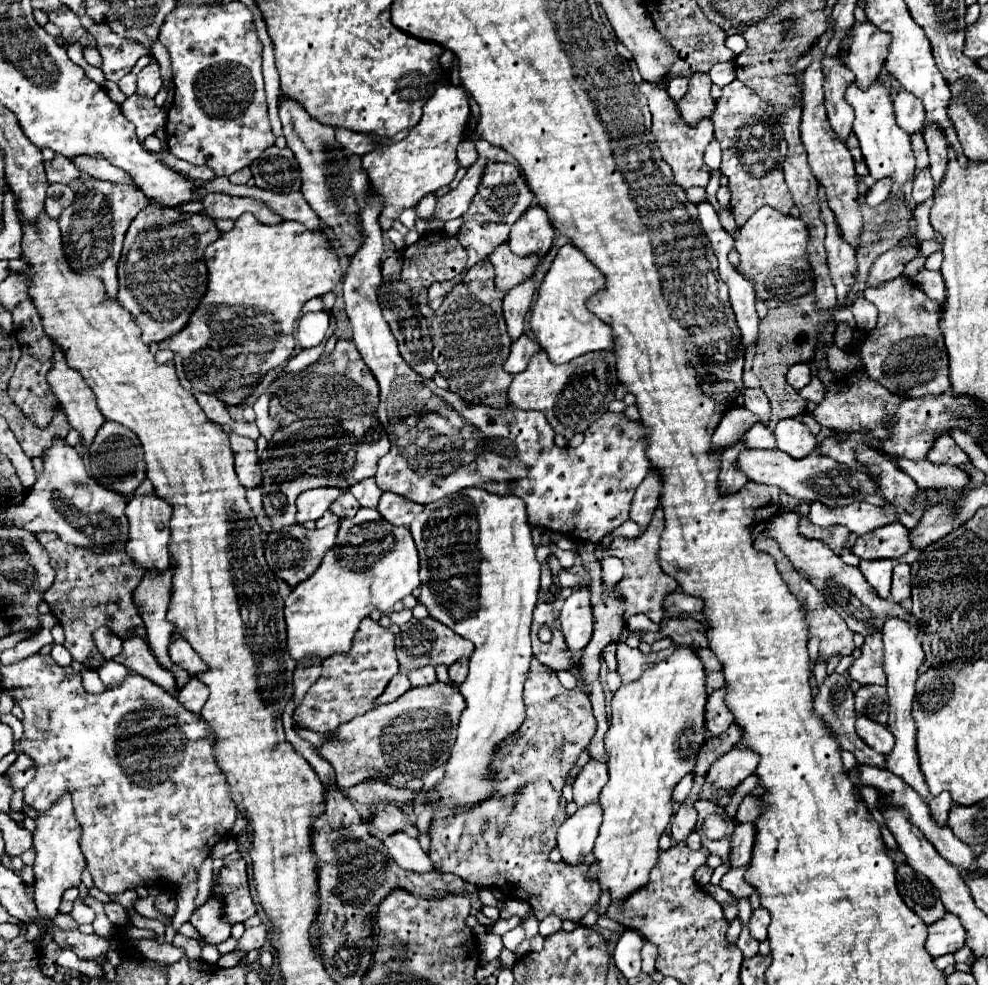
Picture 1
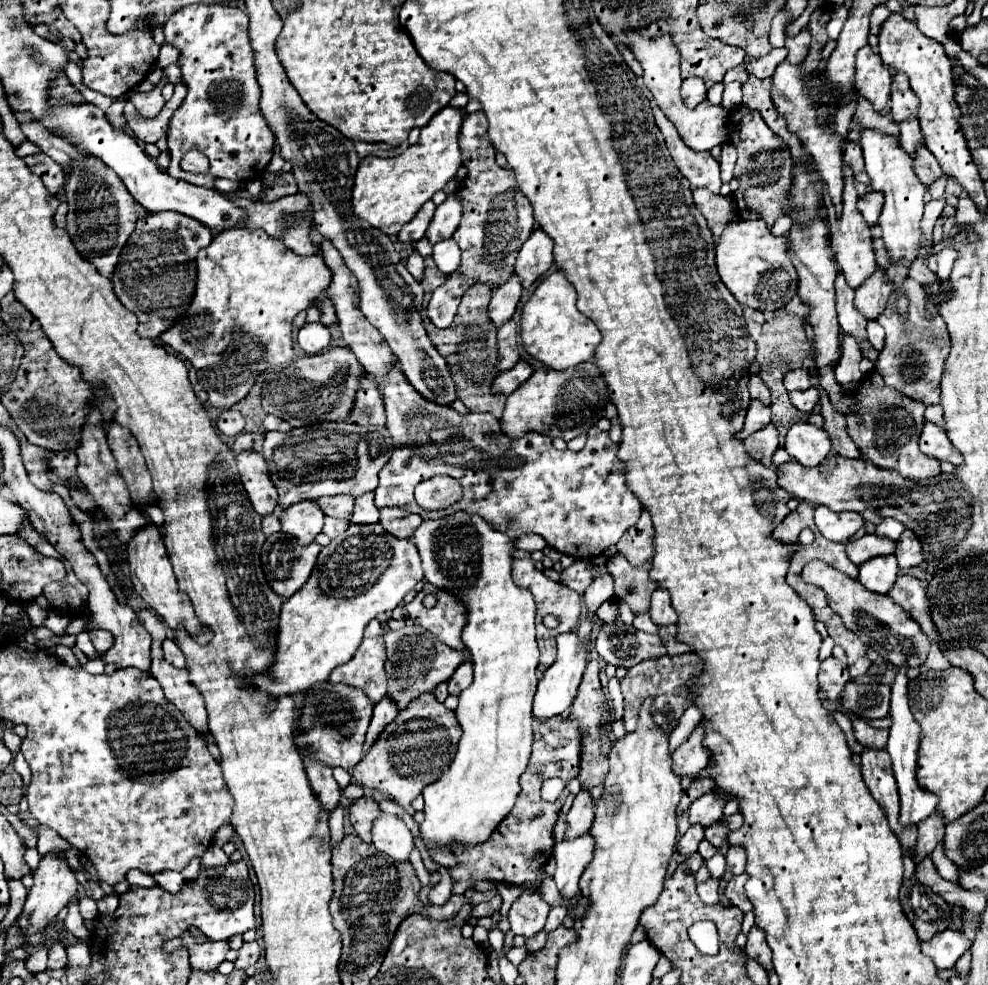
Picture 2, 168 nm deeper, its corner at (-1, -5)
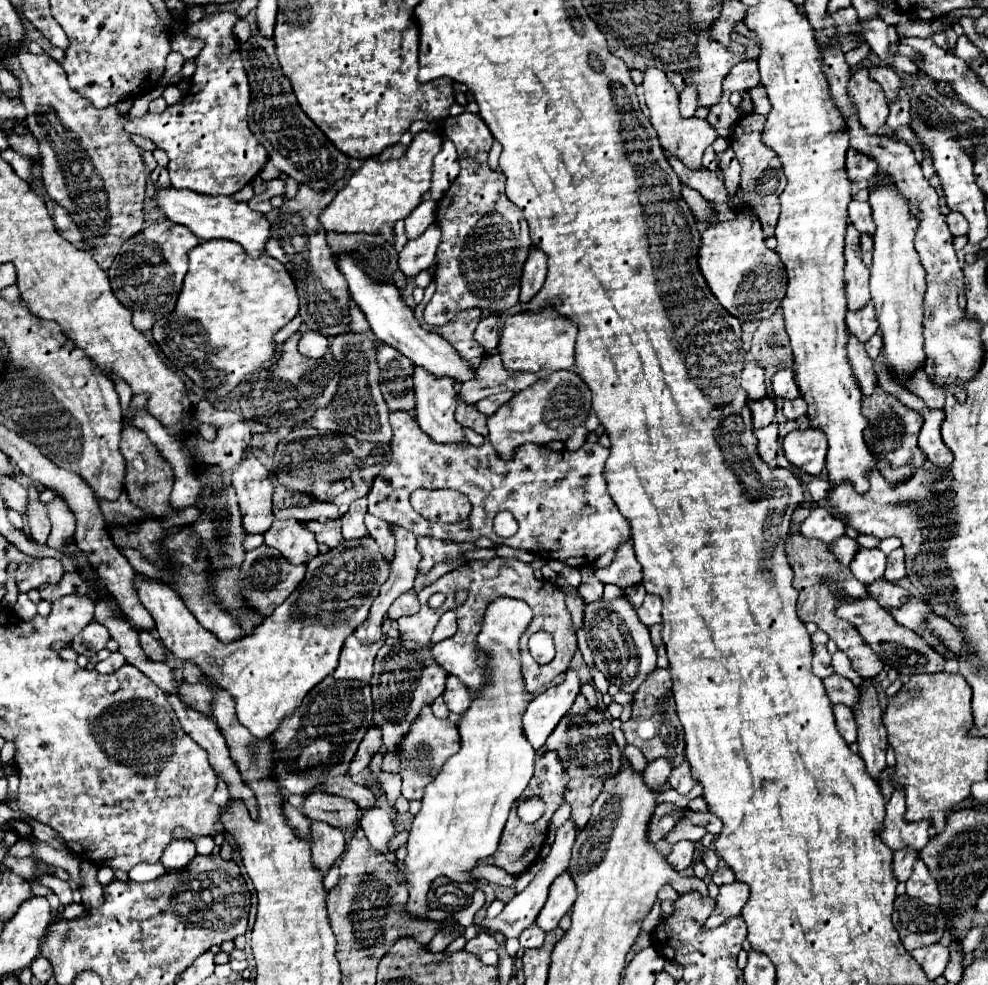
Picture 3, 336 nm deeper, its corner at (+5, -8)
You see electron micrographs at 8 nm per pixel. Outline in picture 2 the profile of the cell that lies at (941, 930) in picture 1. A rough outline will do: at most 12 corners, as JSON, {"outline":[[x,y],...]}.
{"outline":[[946,929],[922,943],[938,969],[952,969],[970,949],[964,933]]}

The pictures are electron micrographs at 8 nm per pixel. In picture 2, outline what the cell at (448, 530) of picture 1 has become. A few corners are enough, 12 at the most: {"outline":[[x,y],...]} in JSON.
{"outline":[[424,521],[426,581],[468,607],[462,737],[424,787],[426,847],[478,845],[534,743],[538,645],[514,543]]}

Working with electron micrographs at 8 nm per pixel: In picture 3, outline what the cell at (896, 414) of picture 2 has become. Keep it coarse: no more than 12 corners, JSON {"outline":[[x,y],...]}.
{"outline":[[880,386],[862,396],[864,440],[890,468],[922,468],[922,416]]}

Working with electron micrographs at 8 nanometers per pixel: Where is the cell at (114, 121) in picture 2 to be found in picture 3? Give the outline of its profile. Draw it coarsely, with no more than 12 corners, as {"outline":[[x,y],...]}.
{"outline":[[24,46],[26,126],[48,196],[108,270],[144,228],[146,172],[124,130],[156,92],[94,108]]}

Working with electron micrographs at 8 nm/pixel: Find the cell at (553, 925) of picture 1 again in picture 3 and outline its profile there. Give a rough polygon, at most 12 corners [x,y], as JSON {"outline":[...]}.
{"outline":[[570,872],[550,886],[536,924],[550,932],[576,900]]}

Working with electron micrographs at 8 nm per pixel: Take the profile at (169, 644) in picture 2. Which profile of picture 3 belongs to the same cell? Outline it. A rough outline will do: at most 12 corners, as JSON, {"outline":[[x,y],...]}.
{"outline":[[140,632],[140,646],[154,662],[166,662],[162,642],[150,632]]}

